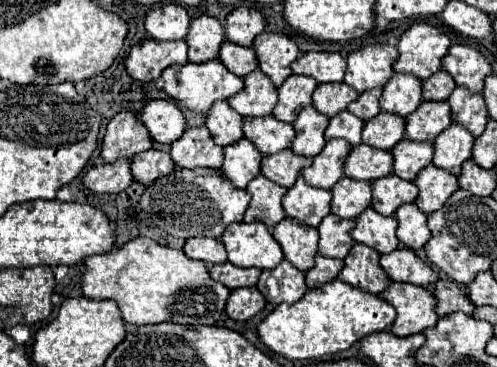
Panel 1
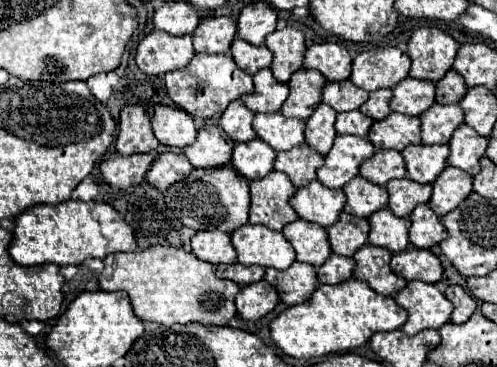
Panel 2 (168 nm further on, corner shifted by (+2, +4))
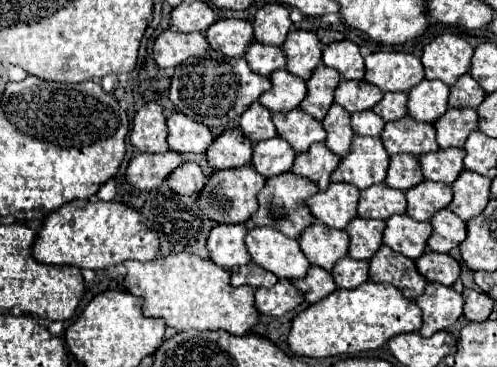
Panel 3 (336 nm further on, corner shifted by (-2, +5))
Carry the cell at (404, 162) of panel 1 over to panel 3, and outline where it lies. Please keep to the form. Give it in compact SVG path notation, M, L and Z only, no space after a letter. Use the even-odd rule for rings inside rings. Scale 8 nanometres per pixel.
M440 149L436 153L428 153L420 157L424 179L454 183L460 171L464 169L464 149Z

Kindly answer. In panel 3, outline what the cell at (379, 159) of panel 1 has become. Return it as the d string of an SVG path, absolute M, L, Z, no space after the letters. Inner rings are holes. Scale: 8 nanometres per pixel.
M404 153L404 155L394 155L390 159L390 169L388 169L388 175L384 181L388 187L406 191L406 189L420 185L422 181L424 181L424 177L420 173L418 157Z

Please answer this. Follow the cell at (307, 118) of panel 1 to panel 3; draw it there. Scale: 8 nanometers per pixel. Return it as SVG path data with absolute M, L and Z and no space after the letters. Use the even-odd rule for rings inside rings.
M332 105L328 115L324 117L322 121L324 129L326 129L326 141L324 145L336 153L338 157L344 157L348 151L350 151L350 145L352 145L352 137L354 137L354 131L350 127L350 115L340 107L340 105Z

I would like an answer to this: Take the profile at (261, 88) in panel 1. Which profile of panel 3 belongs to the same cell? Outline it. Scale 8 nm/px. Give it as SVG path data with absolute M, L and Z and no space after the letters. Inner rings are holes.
M286 69L274 71L270 75L270 79L272 79L272 89L260 97L260 103L266 109L270 109L272 113L290 111L304 101L304 97L306 97L304 79L288 73Z

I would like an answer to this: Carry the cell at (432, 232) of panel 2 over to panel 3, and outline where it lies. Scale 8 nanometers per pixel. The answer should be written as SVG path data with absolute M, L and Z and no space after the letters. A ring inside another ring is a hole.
M442 209L432 217L432 235L428 239L428 247L438 253L450 253L450 249L458 247L466 239L466 221L462 221L450 209Z

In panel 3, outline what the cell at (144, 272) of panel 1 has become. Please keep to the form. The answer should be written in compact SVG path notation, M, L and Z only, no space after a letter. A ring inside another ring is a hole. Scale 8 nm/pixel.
M172 253L150 263L126 261L126 289L144 299L146 317L162 317L168 327L176 331L228 331L232 335L246 335L260 323L260 313L254 307L252 287L232 287L230 273L210 259L192 253Z

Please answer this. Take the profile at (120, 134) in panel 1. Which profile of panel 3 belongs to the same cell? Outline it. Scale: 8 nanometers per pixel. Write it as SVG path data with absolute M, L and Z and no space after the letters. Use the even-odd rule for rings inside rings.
M150 101L142 105L136 111L134 127L130 133L130 141L138 151L150 151L150 153L164 153L168 151L166 143L168 127L162 105Z

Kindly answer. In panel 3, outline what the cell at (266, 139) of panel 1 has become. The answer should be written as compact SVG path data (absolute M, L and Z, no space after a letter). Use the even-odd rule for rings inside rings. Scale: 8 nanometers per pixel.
M300 107L286 113L276 113L272 119L278 129L278 135L286 139L298 153L308 151L312 143L324 141L326 137L322 123L304 113Z

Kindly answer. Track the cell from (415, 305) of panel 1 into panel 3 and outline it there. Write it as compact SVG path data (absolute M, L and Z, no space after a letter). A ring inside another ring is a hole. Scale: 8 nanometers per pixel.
M428 283L424 295L416 299L416 305L422 309L422 337L432 337L436 331L442 331L454 325L462 315L464 297L452 287L440 283Z

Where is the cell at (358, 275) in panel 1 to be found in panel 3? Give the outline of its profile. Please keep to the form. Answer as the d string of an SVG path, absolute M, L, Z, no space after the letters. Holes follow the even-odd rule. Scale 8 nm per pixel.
M382 245L380 251L370 259L370 281L394 285L404 293L406 299L420 297L428 285L412 259L394 253L386 245Z

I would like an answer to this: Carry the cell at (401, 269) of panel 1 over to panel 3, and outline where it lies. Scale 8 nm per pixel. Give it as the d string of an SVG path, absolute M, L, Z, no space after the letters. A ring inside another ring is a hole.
M426 251L418 261L416 261L418 271L428 279L436 281L442 285L454 285L454 281L460 277L460 263L446 255L446 253L436 253L436 251Z

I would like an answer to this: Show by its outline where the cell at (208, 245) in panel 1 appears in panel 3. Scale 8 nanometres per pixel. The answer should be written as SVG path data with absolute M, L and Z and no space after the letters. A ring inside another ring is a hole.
M216 225L210 231L206 249L210 259L224 269L232 269L238 265L250 263L250 253L244 245L244 237L248 233L246 225Z

